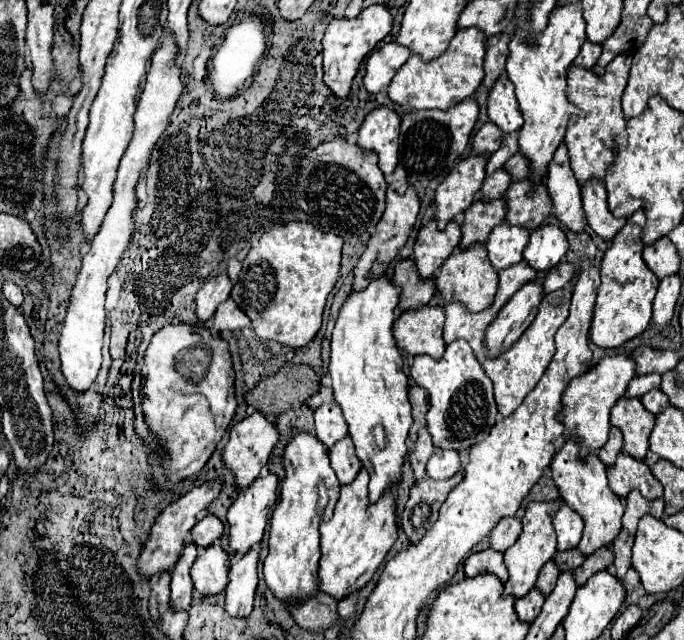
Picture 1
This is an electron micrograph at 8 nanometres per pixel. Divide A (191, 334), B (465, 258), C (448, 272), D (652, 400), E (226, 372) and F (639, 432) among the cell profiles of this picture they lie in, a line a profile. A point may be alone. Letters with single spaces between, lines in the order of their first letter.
A E
B C
D
F

